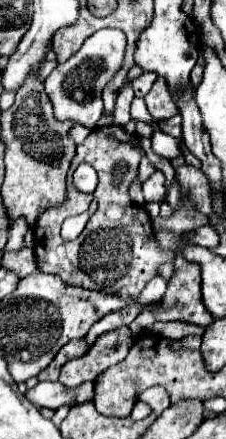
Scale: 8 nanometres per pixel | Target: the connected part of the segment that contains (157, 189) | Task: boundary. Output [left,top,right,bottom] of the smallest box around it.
[143,171,165,203]

